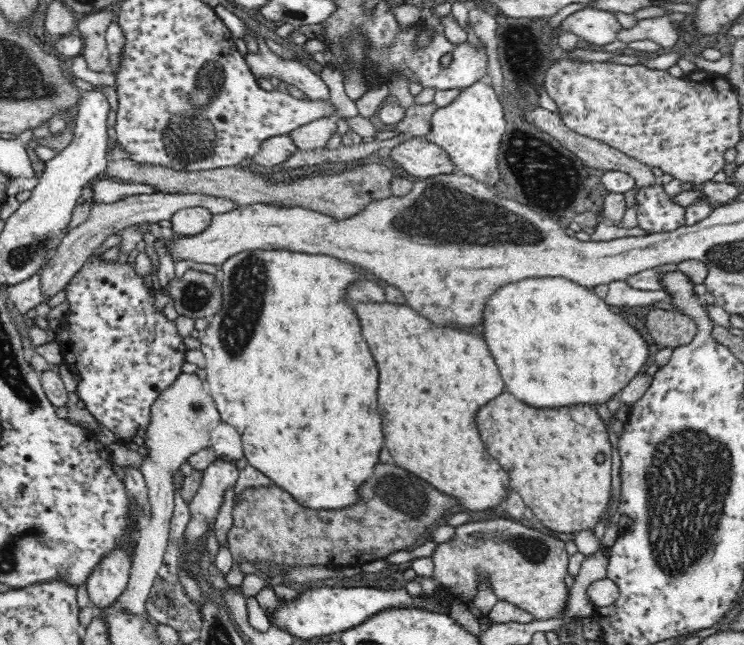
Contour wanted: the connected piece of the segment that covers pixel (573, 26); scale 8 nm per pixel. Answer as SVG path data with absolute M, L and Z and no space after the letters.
M584 8L570 14L559 27L563 31L572 32L578 38L590 44L598 44L598 46L614 42L618 32L623 28L612 13L592 8Z

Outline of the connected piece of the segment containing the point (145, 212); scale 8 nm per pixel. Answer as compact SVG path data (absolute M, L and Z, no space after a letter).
M88 186L82 191L82 197L85 202L90 203L90 213L85 222L78 224L75 228L70 229L65 238L60 242L60 246L55 250L54 257L43 266L40 270L42 277L42 289L52 298L59 290L65 288L77 272L86 264L88 257L100 247L104 241L118 231L127 229L134 225L143 223L160 223L164 220L171 220L172 216L183 208L201 206L214 215L226 213L232 209L239 209L242 204L233 202L229 198L218 198L208 196L207 194L170 194L154 191L152 194L137 194L124 197L118 202L104 204L93 200L93 187Z

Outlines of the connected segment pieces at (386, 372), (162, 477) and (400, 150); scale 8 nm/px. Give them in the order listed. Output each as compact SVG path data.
M387 301L353 304L360 319L361 332L380 368L378 408L382 412L386 448L390 450L394 462L400 468L432 484L440 493L454 497L462 510L501 510L502 500L508 494L508 474L486 452L474 422L476 412L486 402L494 400L504 392L500 370L497 364L494 364L494 358L488 346L484 344L485 340L466 330L436 326L407 304L396 305Z
M180 372L176 380L166 390L156 396L150 408L150 422L145 429L144 447L146 454L141 455L140 470L148 488L150 518L144 520L136 538L135 556L132 558L128 584L120 594L116 608L123 608L132 614L145 614L144 602L152 588L168 546L170 520L174 510L173 478L180 472L180 466L188 457L203 448L211 446L210 431L221 421L220 411L207 391L200 372Z
M413 137L398 144L390 150L389 158L421 179L456 172L448 153L425 138Z

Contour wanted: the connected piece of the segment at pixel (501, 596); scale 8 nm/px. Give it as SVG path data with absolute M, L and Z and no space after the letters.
M504 517L491 520L475 520L466 522L454 528L454 536L446 542L436 543L436 550L432 552L435 564L433 578L440 582L451 594L465 602L470 602L478 594L479 588L484 585L494 591L496 600L506 601L518 608L532 614L534 619L554 619L562 610L568 600L568 590L564 584L566 570L568 570L568 557L565 542L514 522Z

